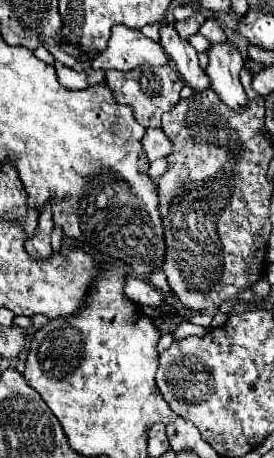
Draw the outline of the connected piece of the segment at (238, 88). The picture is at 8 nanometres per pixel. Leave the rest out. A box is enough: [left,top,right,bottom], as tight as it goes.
[206,42,248,112]

